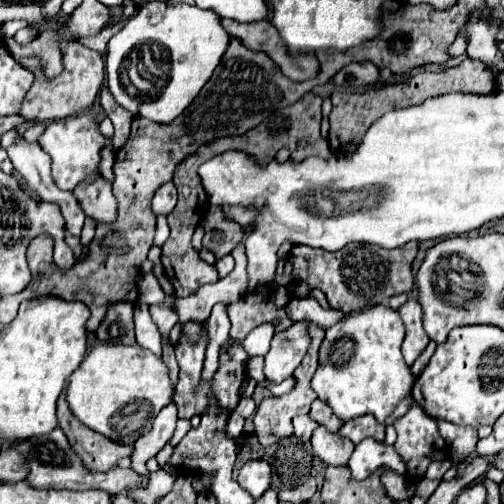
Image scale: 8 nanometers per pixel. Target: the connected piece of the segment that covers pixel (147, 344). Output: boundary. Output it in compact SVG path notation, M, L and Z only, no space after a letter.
M138 301L136 303L136 311L134 311L134 321L136 321L136 341L140 347L150 349L154 355L162 355L162 339L160 339L160 331L156 329L154 321L150 319L148 313L148 305Z

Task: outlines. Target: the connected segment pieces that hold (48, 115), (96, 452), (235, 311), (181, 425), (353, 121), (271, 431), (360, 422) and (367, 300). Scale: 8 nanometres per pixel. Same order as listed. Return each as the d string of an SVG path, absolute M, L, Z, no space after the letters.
M76 41L64 43L62 51L64 51L64 71L62 71L62 75L58 75L54 79L44 77L38 61L20 61L20 65L24 65L26 69L30 69L36 75L36 81L24 99L24 105L20 111L22 117L26 117L30 121L56 121L56 119L80 115L84 111L94 109L94 101L104 83L104 61L102 61L100 53L92 51Z
M64 395L58 399L58 423L68 437L70 447L74 449L76 455L80 455L84 467L88 471L106 471L118 467L120 459L132 455L132 447L128 445L118 445L110 441L108 437L88 429L82 425L68 409L68 403Z
M270 283L254 293L246 293L240 301L228 305L230 337L242 342L253 328L268 321L278 323L276 331L282 331L284 327L292 325L290 319L286 321L284 313L288 299L290 293L278 283Z
M178 419L178 425L176 425L176 431L172 435L172 445L178 445L182 441L182 437L190 431L190 419Z
M468 57L452 69L446 69L440 73L422 71L404 83L386 85L386 87L372 89L366 93L334 93L332 95L334 107L330 113L330 137L328 137L330 149L338 157L350 157L358 149L358 145L360 145L364 133L370 129L370 125L392 109L418 105L418 103L424 103L428 97L446 95L446 93L478 93L478 95L484 95L484 93L492 93L492 91L496 91L496 81L494 81L494 75L488 69L488 65Z
M310 323L310 337L312 337L310 349L308 349L304 361L300 363L300 369L296 369L296 375L294 375L298 379L296 389L292 393L284 395L284 397L266 397L266 399L262 399L262 403L256 409L256 415L254 415L254 431L258 435L258 441L264 447L280 441L282 437L290 437L292 435L292 417L294 415L306 415L310 411L312 401L316 399L316 393L310 387L310 379L312 379L312 373L318 367L318 349L320 349L320 343L324 339L324 329L320 329L316 323Z
M364 415L364 417L356 417L356 419L346 421L338 433L342 437L350 439L354 445L366 437L372 437L376 441L384 441L384 425L378 423L376 417L372 417L372 415Z
M412 241L392 251L368 243L350 243L344 249L332 253L324 249L314 249L310 245L296 245L290 251L288 261L294 267L292 269L294 281L322 289L334 309L350 313L366 305L388 303L392 295L410 291L414 287L412 261L416 257L416 247L418 243Z

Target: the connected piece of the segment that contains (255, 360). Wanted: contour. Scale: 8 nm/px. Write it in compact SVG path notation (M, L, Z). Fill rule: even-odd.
M252 357L248 361L248 375L252 379L256 379L258 383L262 383L266 377L264 377L264 357Z

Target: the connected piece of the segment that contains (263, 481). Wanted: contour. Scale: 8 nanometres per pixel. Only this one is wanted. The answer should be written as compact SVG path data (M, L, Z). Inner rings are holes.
M248 461L244 463L244 467L238 473L238 483L254 497L262 497L262 493L268 491L270 487L270 477L272 477L272 469L266 461Z

